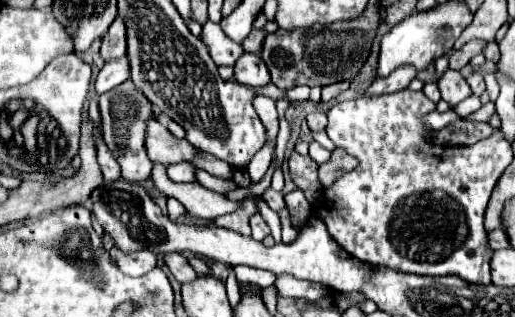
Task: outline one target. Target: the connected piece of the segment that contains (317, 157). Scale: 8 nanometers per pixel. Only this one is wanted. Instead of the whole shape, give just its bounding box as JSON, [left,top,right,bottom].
[309,141,331,165]

